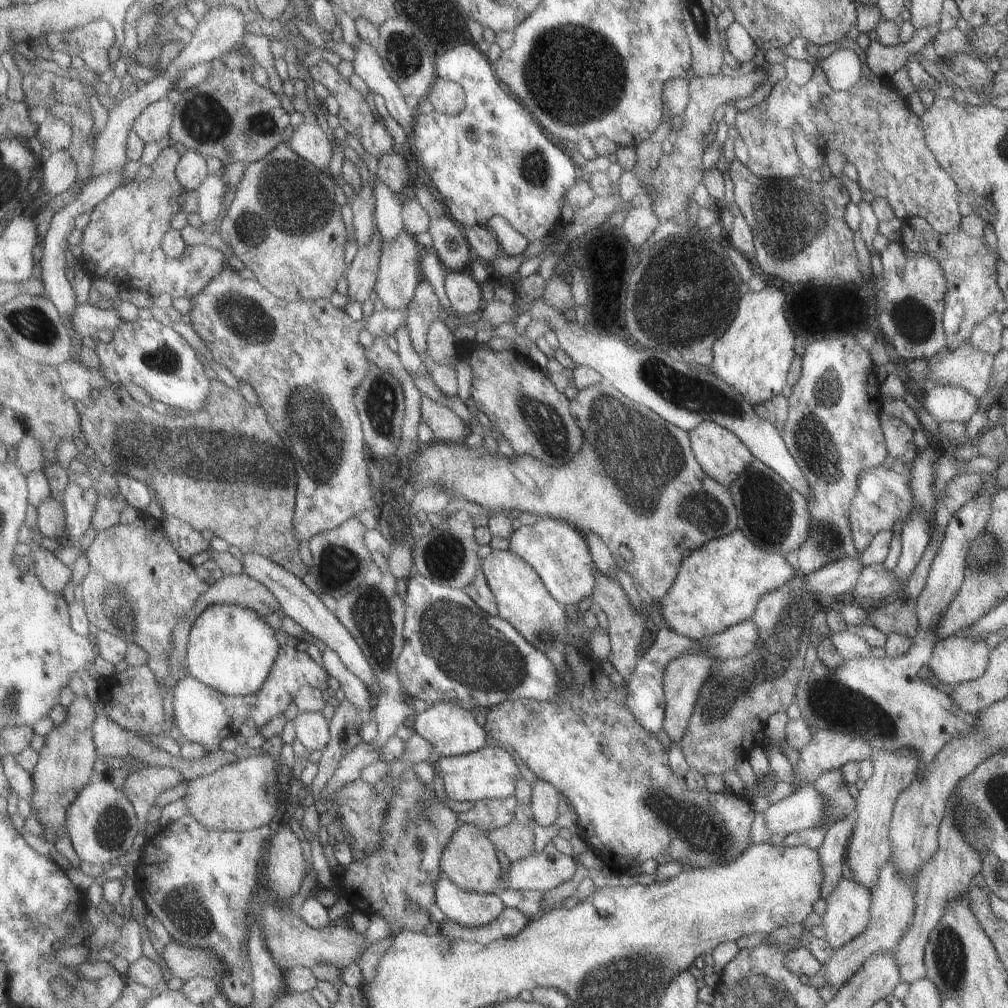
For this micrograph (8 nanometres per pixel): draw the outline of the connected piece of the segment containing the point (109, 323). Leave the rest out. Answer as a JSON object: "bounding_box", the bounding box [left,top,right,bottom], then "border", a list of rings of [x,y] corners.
{"bounding_box":[68,303,123,337],"border":[[[85,303],[77,305],[68,316],[68,322],[72,328],[81,336],[95,337],[97,330],[117,330],[123,322],[118,310],[112,308],[101,309],[95,305]]]}

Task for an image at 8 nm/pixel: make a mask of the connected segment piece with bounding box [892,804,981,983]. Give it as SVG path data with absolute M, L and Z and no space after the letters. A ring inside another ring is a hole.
M951 805L945 806L937 833L936 851L924 862L916 872L914 882L914 913L911 924L893 947L894 959L899 965L900 982L913 982L925 977L924 948L935 924L942 915L943 907L968 889L968 882L980 872L980 856L964 839L960 830L954 825L950 811Z

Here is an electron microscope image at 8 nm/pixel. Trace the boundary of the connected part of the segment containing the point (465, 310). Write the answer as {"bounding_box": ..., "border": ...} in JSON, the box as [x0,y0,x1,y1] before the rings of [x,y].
{"bounding_box":[445,270,484,315],"border":[[[465,270],[447,274],[445,292],[452,308],[459,315],[479,312],[483,308],[484,299],[481,294],[481,284]]]}

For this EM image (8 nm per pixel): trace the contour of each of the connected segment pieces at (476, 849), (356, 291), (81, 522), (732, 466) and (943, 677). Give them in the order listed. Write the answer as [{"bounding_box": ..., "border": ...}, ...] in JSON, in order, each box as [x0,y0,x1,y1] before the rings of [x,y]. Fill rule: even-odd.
[{"bounding_box":[440,823,503,893],"border":[[[461,823],[440,860],[442,874],[449,876],[457,886],[465,890],[478,893],[499,892],[503,868],[495,850],[496,846],[492,843],[488,833],[475,825]]]},{"bounding_box":[347,230,383,305],"border":[[[378,230],[368,247],[359,247],[354,259],[348,266],[347,298],[360,305],[369,300],[376,290],[380,252],[382,251],[383,235]]]},{"bounding_box":[62,481,99,542],"border":[[[73,481],[66,486],[62,503],[66,516],[66,534],[72,542],[81,542],[83,534],[91,528],[99,495],[94,489],[82,488]]]},{"bounding_box":[689,421,754,486],"border":[[[703,421],[689,432],[690,447],[703,472],[723,486],[729,486],[745,470],[754,456],[730,431],[714,422]]]},{"bounding_box":[926,635,990,687],"border":[[[951,635],[934,642],[926,666],[937,682],[954,687],[983,674],[990,650],[981,637]]]}]

